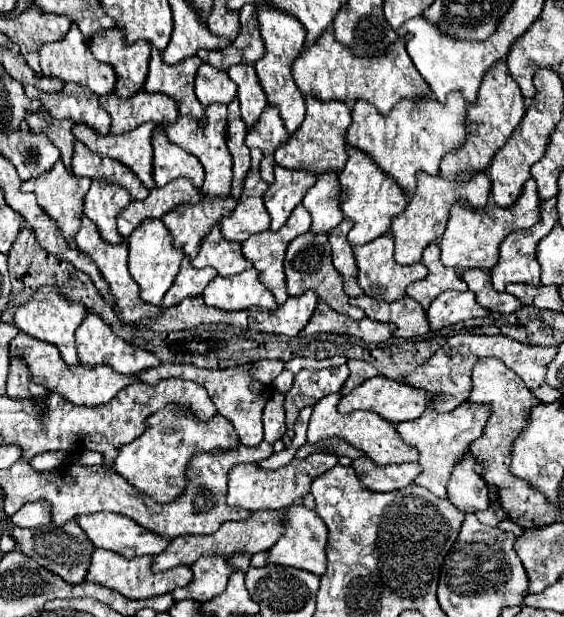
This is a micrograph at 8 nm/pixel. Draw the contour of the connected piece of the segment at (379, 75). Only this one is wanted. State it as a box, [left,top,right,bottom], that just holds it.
[292,28,432,114]

